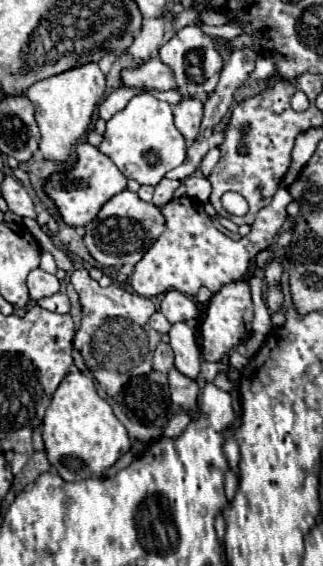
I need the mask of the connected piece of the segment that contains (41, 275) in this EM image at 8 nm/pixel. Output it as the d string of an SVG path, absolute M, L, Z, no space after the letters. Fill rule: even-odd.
M33 269L27 277L27 287L29 287L29 295L33 301L39 301L41 297L49 297L53 293L59 291L59 279L43 269Z

